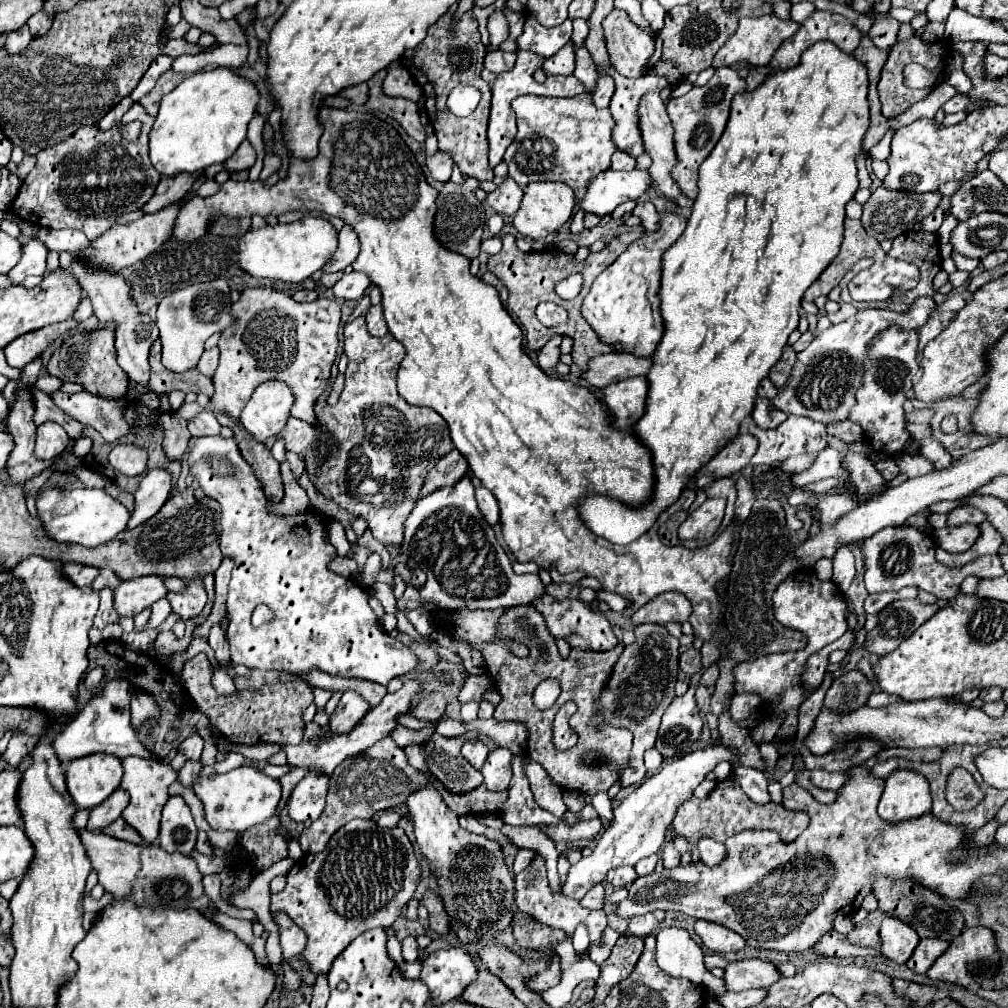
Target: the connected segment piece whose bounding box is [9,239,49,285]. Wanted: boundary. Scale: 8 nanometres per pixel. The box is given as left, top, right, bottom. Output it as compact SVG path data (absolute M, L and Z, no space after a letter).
M29 239L29 243L23 247L21 261L15 265L13 271L9 271L13 285L21 285L27 275L45 275L47 253L49 249L41 241Z

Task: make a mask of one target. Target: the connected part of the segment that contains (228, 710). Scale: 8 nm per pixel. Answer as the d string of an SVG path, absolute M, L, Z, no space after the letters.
M199 653L187 661L185 669L181 671L183 685L195 705L211 719L211 723L223 733L225 739L231 743L241 745L257 745L257 743L279 743L279 745L299 745L305 731L303 711L313 703L313 687L307 683L275 683L263 685L259 691L243 691L235 695L217 695L209 689L209 659L205 653Z

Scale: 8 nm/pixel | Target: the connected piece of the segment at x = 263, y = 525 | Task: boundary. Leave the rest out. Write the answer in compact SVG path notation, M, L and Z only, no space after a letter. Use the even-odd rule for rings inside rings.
M191 437L189 463L191 473L205 495L221 503L221 553L223 557L235 561L227 593L227 643L233 665L247 665L253 669L289 675L321 669L335 677L357 677L381 685L387 685L393 677L407 675L417 667L417 657L381 629L379 619L369 607L367 589L329 569L329 563L337 557L337 549L329 543L329 525L335 521L333 517L323 517L315 509L299 511L295 515L269 513L267 507L273 503L265 497L263 485L255 477L251 465L241 457L235 437ZM259 603L265 603L275 611L275 621L253 629L249 619Z

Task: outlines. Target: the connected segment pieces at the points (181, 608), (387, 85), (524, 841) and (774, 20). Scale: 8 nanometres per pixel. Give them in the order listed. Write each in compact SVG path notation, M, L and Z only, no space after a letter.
M197 579L197 581L189 581L189 587L183 595L177 595L177 593L169 593L167 599L171 601L171 607L173 607L173 613L177 613L181 619L191 619L191 617L197 617L207 601L207 595L205 595L205 589L203 589L203 581Z
M395 61L393 65L389 65L387 69L387 77L383 81L383 91L389 95L389 97L405 97L405 99L411 99L411 101L419 101L421 97L421 87L411 79L409 71L399 63Z
M503 825L501 831L515 845L531 847L531 849L539 851L539 855L547 863L549 883L551 883L553 891L559 891L559 875L557 875L557 857L559 857L559 853L555 849L555 843L547 835L543 835L539 829L535 829L535 827L509 827L509 825Z
M775 13L757 17L757 19L741 19L735 35L717 51L717 55L713 59L713 67L731 67L739 61L745 61L751 65L769 65L769 61L773 59L773 53L779 49L779 45L787 37L793 37L793 33L797 33L799 27L801 27L799 23L795 23L791 19L783 21Z

